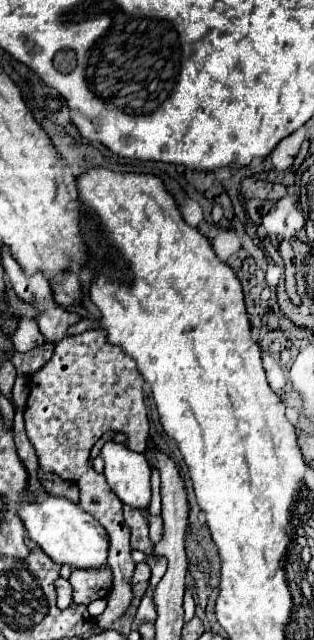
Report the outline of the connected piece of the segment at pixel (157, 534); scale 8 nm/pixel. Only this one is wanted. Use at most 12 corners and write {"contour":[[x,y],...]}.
{"contour":[[149,515],[149,535],[157,543],[161,539],[161,517]]}

